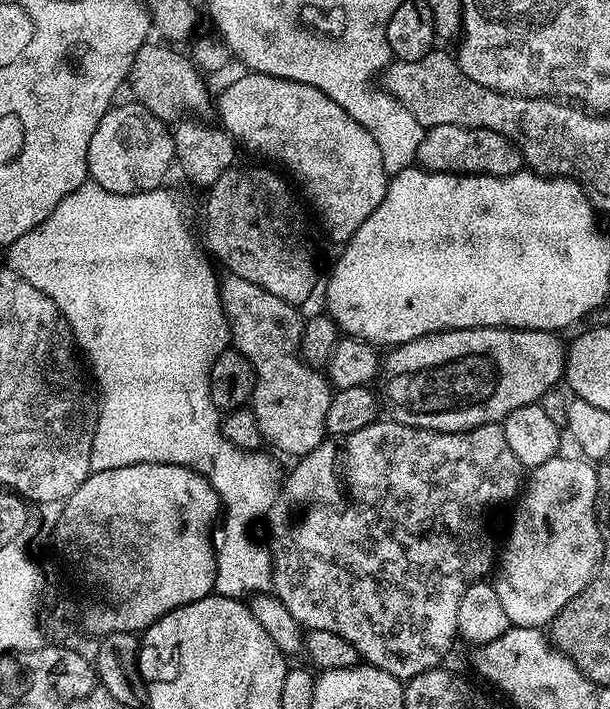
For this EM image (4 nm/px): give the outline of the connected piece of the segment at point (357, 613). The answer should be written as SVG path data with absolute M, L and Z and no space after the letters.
M391 418L377 419L375 424L346 437L343 443L325 442L310 454L295 461L292 473L282 480L280 495L272 511L267 513L268 532L272 537L266 540L266 547L272 555L272 587L275 597L299 622L304 630L330 630L338 634L358 650L361 661L372 664L378 670L396 677L401 682L413 680L431 668L445 663L452 643L458 640L458 606L462 606L462 594L472 584L481 583L484 576L493 571L494 552L492 540L488 537L488 515L499 504L515 501L522 488L522 469L514 450L506 443L506 434L500 424L483 424L468 432L435 432L399 424Z

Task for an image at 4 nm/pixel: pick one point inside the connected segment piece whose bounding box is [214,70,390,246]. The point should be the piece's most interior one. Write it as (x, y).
(339, 167)

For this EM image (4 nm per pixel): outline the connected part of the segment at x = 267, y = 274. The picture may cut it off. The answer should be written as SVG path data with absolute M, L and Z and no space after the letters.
M240 167L228 168L207 193L207 251L220 259L231 275L270 290L282 302L303 306L318 287L320 272L316 269L316 244L308 237L308 224L288 193L289 181L271 167Z

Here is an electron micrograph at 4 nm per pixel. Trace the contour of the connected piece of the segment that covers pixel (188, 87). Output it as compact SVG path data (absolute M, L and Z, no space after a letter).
M149 42L139 48L128 79L129 89L134 90L135 101L150 110L154 116L167 124L175 123L187 114L199 115L212 104L212 97L204 82L205 77L191 59L164 44Z

